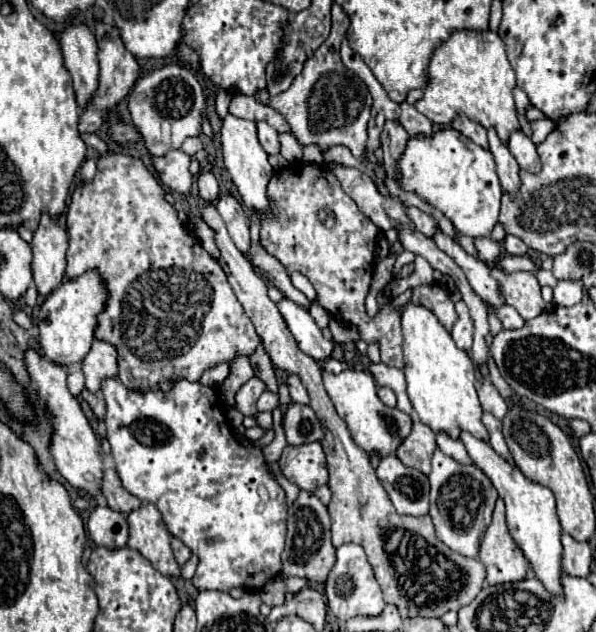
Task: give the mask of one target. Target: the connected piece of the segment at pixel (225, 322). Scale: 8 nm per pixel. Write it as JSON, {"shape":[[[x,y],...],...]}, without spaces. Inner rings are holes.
{"shape":[[[106,153],[100,155],[98,161],[98,171],[92,181],[78,181],[76,189],[70,197],[68,211],[66,211],[66,231],[70,239],[70,249],[68,249],[68,267],[66,267],[66,277],[76,279],[82,273],[88,271],[98,271],[102,277],[102,283],[106,285],[106,309],[98,315],[98,327],[96,327],[96,337],[112,343],[118,351],[118,375],[120,381],[130,387],[130,389],[160,389],[166,383],[172,383],[176,379],[188,379],[188,381],[198,381],[204,369],[216,367],[222,361],[232,361],[236,355],[252,355],[256,345],[258,345],[258,335],[254,333],[254,325],[250,325],[250,319],[246,317],[242,305],[238,303],[234,291],[228,285],[226,273],[218,265],[218,261],[200,245],[200,241],[192,235],[192,231],[178,219],[176,209],[164,201],[164,187],[152,177],[152,173],[146,169],[146,165],[140,159],[134,159],[124,153]]]}

